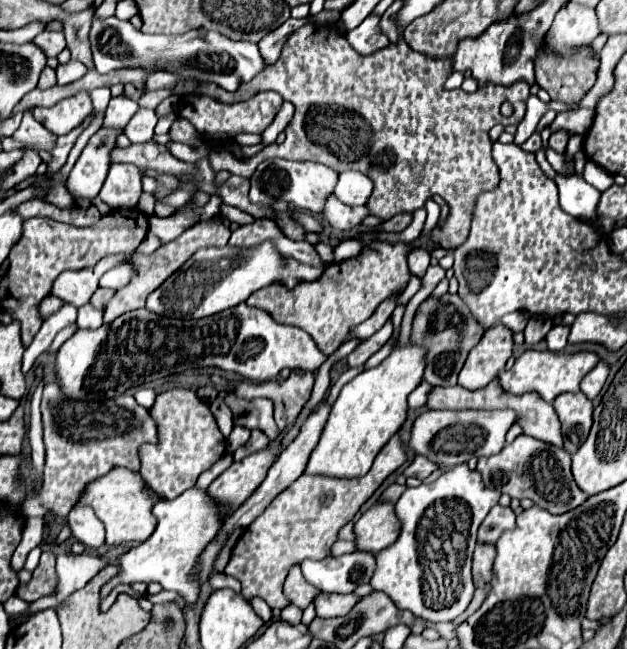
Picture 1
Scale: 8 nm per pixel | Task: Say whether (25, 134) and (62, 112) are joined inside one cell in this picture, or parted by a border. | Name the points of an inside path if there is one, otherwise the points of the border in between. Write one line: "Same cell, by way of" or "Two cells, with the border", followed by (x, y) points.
Two cells, with the border (32, 111), (34, 118), (40, 124), (42, 124), (42, 126), (44, 126), (46, 130), (49, 130), (52, 134), (59, 136)

